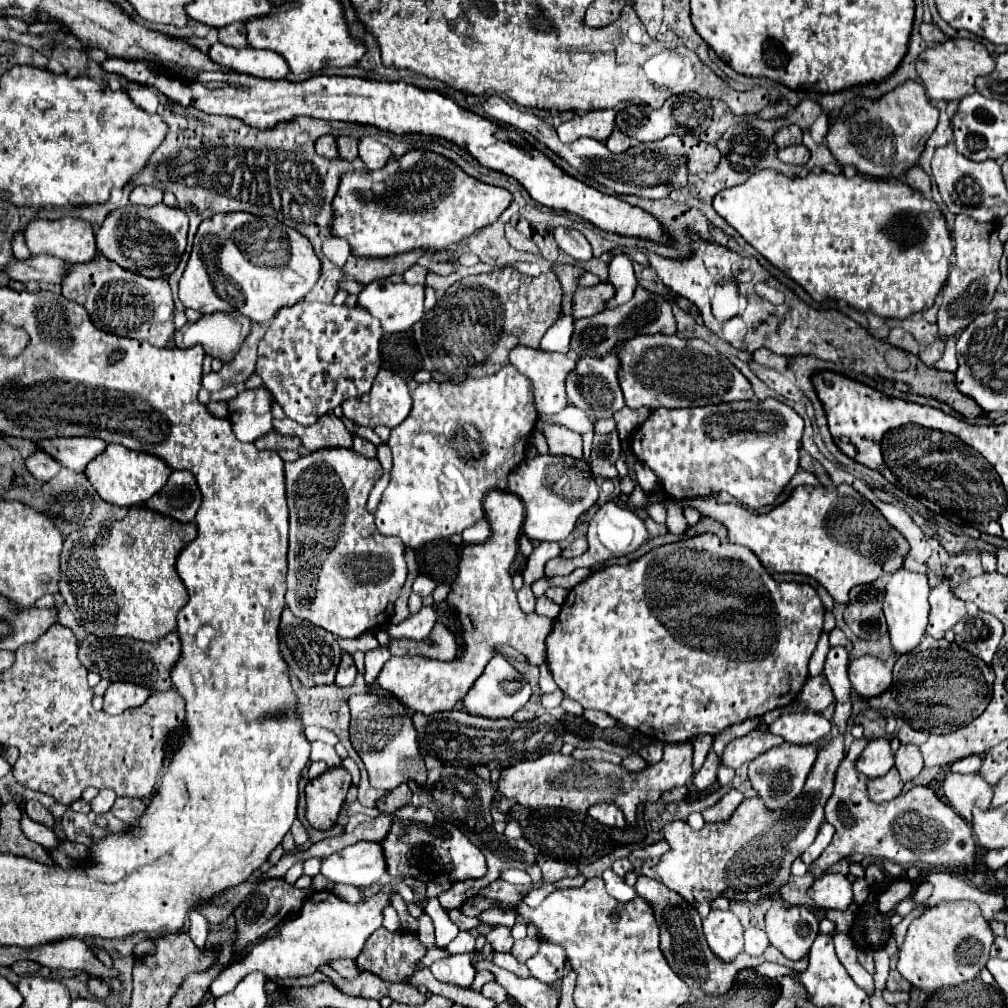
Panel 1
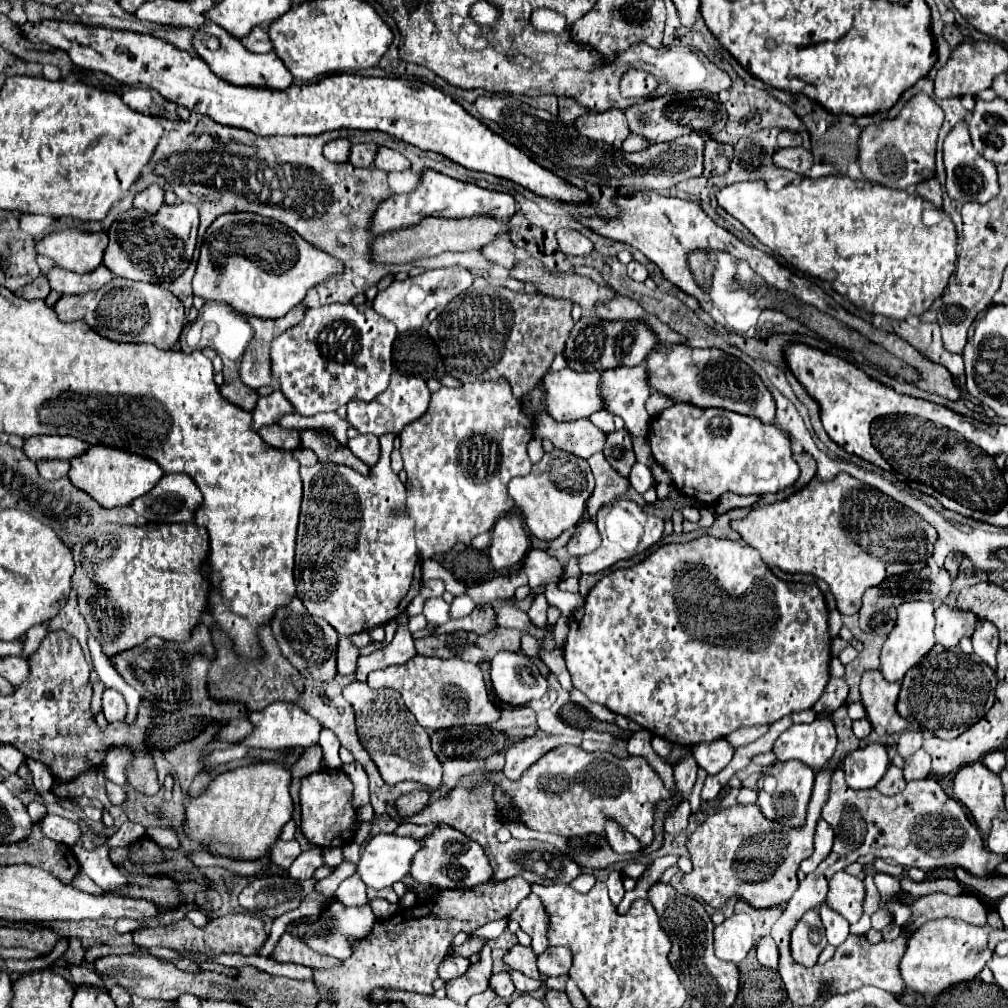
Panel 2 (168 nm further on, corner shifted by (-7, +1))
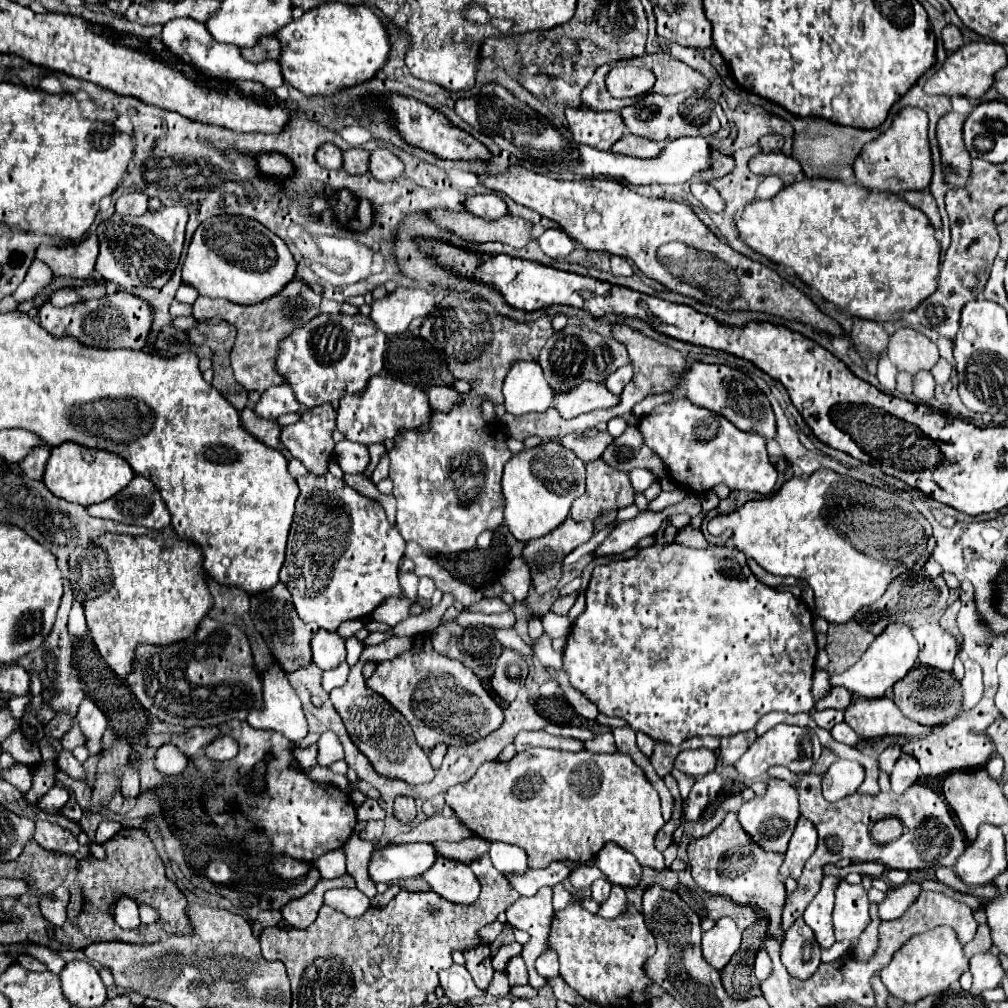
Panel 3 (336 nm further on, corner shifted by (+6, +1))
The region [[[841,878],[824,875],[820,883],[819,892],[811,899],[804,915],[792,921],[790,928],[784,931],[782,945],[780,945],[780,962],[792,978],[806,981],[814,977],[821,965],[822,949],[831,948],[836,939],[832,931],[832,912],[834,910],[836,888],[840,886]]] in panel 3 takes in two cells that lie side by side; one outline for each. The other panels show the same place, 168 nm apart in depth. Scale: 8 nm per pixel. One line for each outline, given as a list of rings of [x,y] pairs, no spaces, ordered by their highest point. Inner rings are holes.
[[[824,875],[819,892],[811,899],[804,911],[804,922],[813,930],[817,944],[821,949],[831,948],[836,939],[832,931],[832,912],[834,910],[836,888],[841,878]]]
[[[803,916],[792,921],[790,928],[784,931],[784,938],[780,945],[780,962],[788,974],[799,981],[814,977],[822,963],[822,949]]]

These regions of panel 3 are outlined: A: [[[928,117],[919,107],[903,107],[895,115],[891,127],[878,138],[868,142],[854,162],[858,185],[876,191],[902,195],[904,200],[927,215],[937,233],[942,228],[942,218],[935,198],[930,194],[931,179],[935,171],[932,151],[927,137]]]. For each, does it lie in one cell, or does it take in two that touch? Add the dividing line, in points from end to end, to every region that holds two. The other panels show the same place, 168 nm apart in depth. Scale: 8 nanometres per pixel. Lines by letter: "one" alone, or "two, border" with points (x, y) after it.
A: two, border (929, 191), (908, 190), (901, 194)

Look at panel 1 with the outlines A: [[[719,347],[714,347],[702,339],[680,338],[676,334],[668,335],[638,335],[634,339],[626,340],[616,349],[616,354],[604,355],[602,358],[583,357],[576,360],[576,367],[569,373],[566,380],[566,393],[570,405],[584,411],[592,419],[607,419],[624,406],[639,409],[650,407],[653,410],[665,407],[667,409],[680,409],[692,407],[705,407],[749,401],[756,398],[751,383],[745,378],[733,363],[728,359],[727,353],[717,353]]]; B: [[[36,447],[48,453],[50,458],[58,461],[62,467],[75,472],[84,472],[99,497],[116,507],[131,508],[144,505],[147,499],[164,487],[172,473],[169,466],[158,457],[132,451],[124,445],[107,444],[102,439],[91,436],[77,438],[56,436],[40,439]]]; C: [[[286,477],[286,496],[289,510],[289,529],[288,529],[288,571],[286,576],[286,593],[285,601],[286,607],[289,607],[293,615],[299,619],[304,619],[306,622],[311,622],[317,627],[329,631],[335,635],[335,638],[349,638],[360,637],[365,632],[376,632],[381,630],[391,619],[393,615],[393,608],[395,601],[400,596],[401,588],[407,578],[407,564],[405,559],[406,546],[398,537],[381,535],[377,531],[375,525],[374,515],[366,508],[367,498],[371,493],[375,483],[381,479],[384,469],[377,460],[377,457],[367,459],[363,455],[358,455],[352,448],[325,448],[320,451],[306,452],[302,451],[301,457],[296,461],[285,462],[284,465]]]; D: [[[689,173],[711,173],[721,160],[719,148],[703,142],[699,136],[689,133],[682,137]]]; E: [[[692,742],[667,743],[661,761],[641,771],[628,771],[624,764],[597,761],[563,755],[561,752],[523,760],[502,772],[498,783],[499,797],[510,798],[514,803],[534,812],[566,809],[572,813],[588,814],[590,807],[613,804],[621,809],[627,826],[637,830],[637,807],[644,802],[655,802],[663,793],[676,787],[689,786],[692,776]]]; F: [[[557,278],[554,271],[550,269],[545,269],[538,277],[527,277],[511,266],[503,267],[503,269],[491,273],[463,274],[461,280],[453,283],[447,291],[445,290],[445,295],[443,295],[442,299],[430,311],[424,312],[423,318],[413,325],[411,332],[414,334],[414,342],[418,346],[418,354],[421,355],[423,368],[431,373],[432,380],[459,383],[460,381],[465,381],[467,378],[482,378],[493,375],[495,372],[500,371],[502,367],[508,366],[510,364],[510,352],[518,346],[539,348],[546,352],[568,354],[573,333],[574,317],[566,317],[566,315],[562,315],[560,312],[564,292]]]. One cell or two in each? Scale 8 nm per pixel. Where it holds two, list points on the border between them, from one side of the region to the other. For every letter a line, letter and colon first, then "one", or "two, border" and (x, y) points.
A: two, border (616, 353), (620, 363), (620, 369), (617, 372), (617, 382), (626, 405)
B: two, border (107, 444), (84, 467), (84, 471)
C: one
D: one
E: one
F: two, border (561, 314), (542, 335), (539, 347)

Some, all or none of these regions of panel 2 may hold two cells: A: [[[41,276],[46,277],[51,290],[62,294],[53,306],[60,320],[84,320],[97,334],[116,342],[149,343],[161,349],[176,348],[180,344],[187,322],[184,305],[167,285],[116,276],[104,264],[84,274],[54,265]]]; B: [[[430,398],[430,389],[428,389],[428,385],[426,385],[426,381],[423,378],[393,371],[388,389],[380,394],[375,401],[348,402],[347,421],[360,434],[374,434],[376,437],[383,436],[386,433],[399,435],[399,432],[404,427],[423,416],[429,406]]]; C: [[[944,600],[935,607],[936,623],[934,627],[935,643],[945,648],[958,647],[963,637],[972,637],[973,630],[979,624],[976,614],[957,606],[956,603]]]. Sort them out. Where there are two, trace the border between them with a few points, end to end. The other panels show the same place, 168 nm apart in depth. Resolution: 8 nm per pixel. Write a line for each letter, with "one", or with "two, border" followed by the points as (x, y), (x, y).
A: two, border (113, 275), (109, 281), (96, 289), (84, 293), (62, 295)
B: one
C: one

